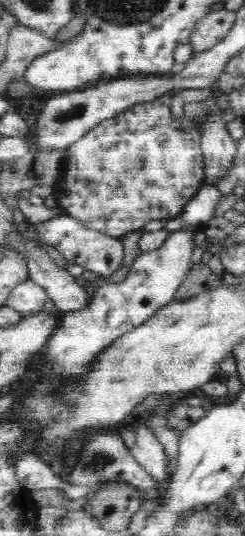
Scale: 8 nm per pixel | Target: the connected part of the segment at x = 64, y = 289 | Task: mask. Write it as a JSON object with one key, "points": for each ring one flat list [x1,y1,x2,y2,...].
{"points":[[27,246,25,251,27,251,27,255,29,255,28,262,31,262,31,264,29,264,29,279,47,291,58,312,67,314,85,310,91,306,93,297,92,290,87,289,82,284,82,281,75,280,69,272,55,266,54,262,51,261,51,257,49,257,46,252,36,250,34,246]]}

